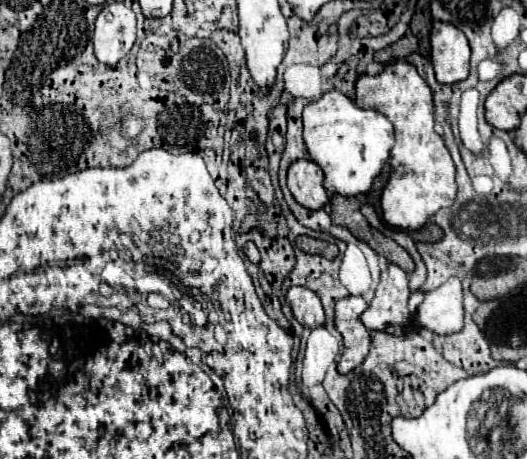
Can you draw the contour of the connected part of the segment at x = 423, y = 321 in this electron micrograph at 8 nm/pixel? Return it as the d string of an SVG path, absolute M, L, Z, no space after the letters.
M452 276L440 288L424 294L424 302L416 310L416 320L420 326L440 336L460 332L464 326L462 300L462 282Z

